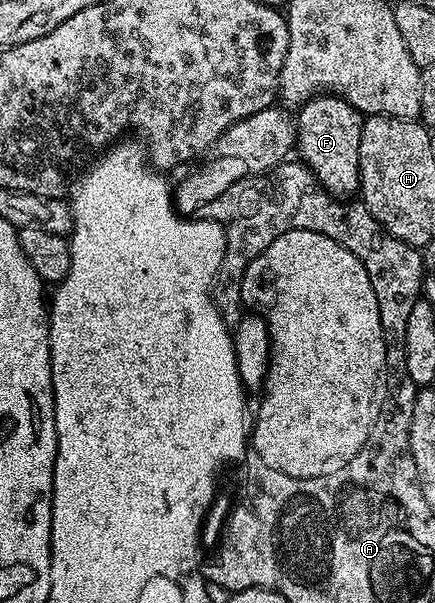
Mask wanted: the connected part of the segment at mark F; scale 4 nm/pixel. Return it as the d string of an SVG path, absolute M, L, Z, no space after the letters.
M318 93L302 103L295 115L297 142L295 151L300 162L310 167L313 176L320 181L334 197L345 201L358 194L359 177L359 137L363 133L365 119L360 111L342 96L332 93Z

